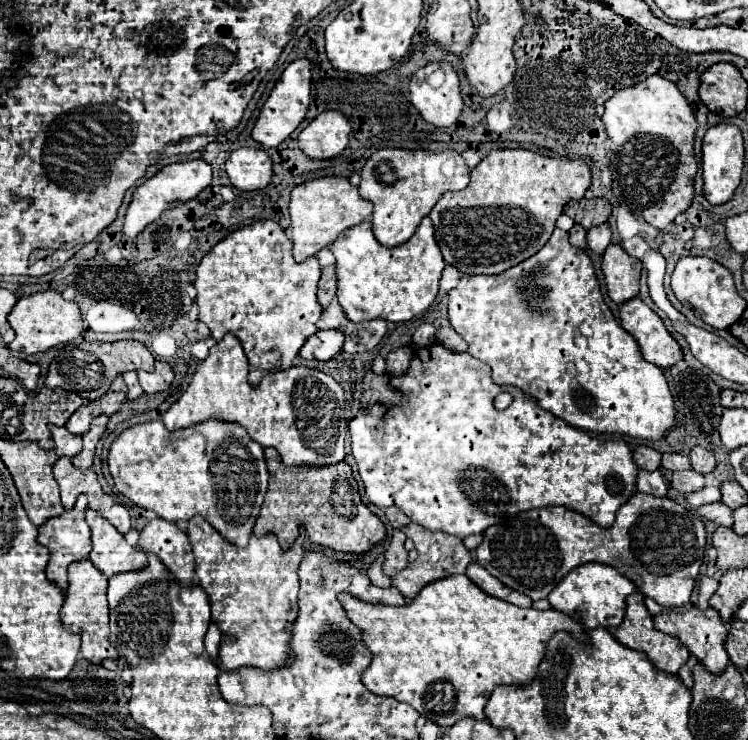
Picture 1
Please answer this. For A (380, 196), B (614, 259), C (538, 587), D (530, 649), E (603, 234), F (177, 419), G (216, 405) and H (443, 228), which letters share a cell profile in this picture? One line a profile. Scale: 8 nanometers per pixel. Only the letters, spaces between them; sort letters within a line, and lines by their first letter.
A
B
C
D
E
F G
H

